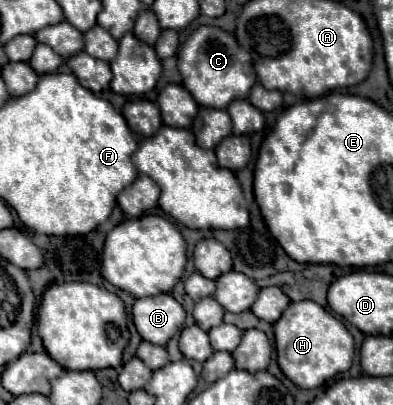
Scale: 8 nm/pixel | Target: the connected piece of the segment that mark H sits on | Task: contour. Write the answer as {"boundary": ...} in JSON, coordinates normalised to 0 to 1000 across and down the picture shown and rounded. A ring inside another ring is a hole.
{"boundary":[[[774,738],[738,748],[718,783],[697,798],[702,872],[718,921],[768,960],[804,960],[835,936],[875,921],[896,901],[901,837],[875,798],[830,768],[819,753]]]}

